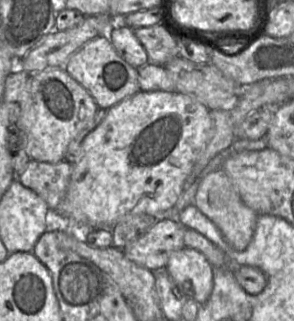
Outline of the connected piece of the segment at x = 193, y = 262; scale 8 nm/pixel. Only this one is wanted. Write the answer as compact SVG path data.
M186 246L174 251L165 272L189 299L199 305L209 299L213 290L213 266L201 252Z

